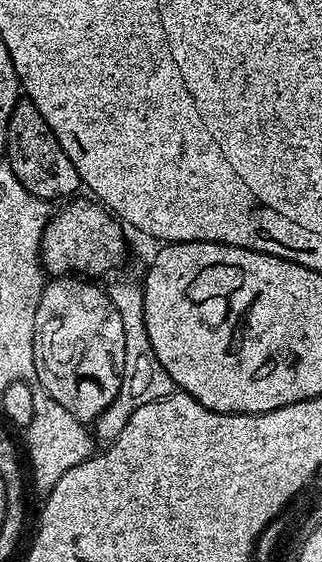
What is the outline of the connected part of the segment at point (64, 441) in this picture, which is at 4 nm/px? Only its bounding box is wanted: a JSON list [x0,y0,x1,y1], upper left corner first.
[24,387,93,497]

